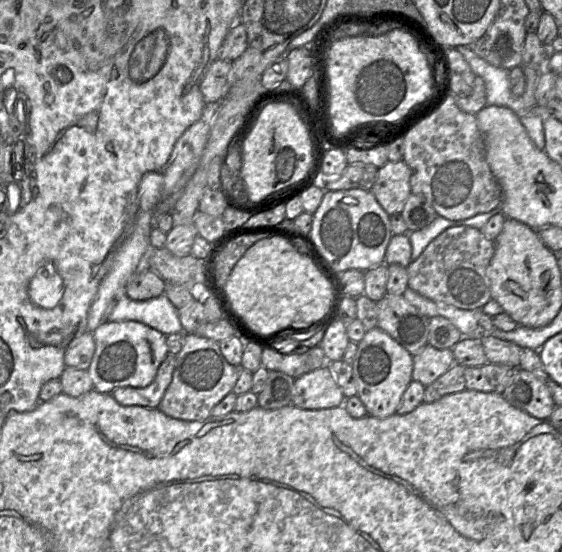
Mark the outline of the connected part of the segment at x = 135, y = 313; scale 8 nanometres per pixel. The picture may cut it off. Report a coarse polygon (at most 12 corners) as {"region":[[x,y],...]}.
{"region":[[120,294],[110,322],[137,321],[164,335],[183,331],[164,294],[135,301]]}

